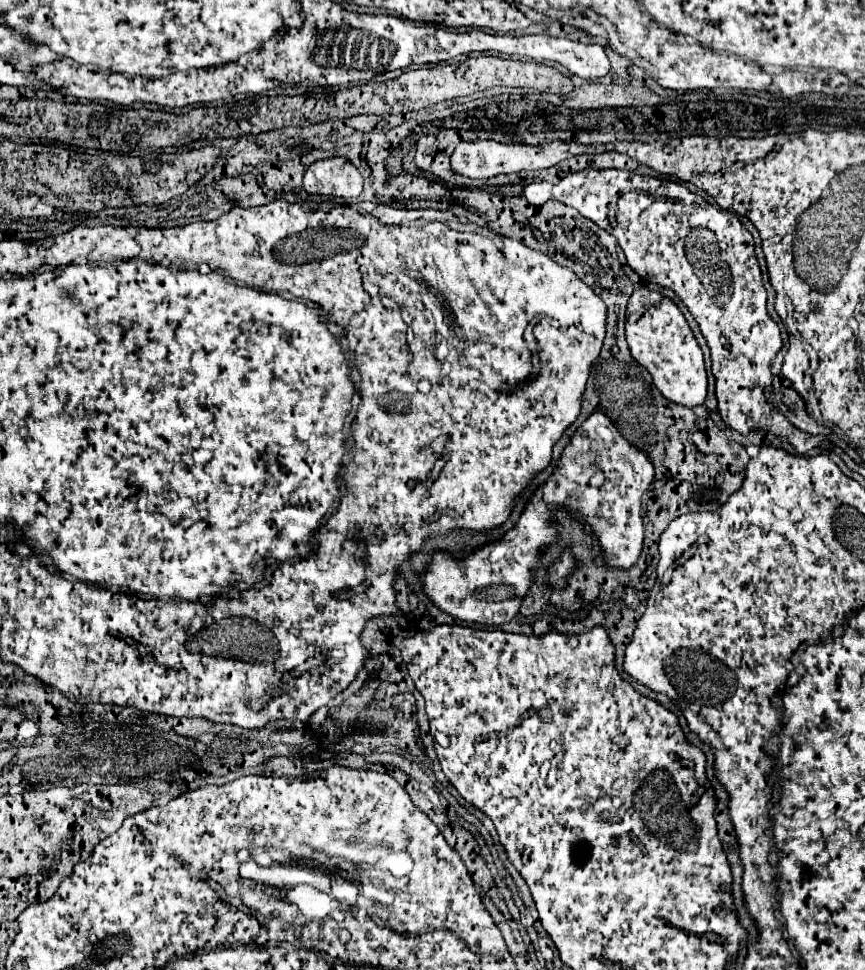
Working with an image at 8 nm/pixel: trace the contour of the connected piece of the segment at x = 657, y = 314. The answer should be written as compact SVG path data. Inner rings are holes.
M635 289L627 305L625 337L633 359L649 369L655 387L661 389L665 399L683 407L703 405L707 395L703 353L679 307L669 297L663 297L651 289Z

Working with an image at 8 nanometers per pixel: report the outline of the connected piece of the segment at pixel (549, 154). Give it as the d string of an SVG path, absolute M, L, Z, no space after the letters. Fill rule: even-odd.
M475 141L475 143L459 143L451 155L451 167L455 173L463 177L483 179L495 177L501 173L517 173L517 171L537 171L547 169L563 159L573 157L575 153L583 153L581 145L565 143L565 141L551 141L543 145L528 145L525 143L497 143L497 141ZM579 147L579 151L575 149Z

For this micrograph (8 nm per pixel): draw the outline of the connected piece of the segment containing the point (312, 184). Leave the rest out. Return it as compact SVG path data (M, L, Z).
M345 157L321 159L309 165L305 171L303 189L307 193L357 199L363 191L363 177Z

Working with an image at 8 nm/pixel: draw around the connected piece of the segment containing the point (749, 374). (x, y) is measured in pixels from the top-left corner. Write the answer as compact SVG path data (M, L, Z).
M585 169L585 171L571 173L553 187L553 197L577 209L583 217L591 219L605 231L609 231L607 225L613 227L613 221L617 221L617 227L609 231L613 235L657 235L657 225L663 225L663 235L649 237L643 245L637 239L627 239L627 241L619 239L621 249L627 255L627 263L641 279L675 291L675 295L685 303L685 307L701 327L701 333L707 339L707 345L711 349L711 361L713 361L711 371L717 381L719 415L723 417L727 427L741 435L747 435L751 431L765 431L779 439L785 439L783 429L795 429L795 427L787 423L787 418L781 412L771 413L771 406L765 401L765 393L761 389L771 379L769 365L779 353L779 349L783 347L783 341L777 323L769 317L765 307L767 291L761 281L761 269L755 257L753 235L739 221L739 217L731 211L723 211L715 205L709 205L705 197L689 191L687 187L675 181L665 181L659 177L637 175L619 169Z

